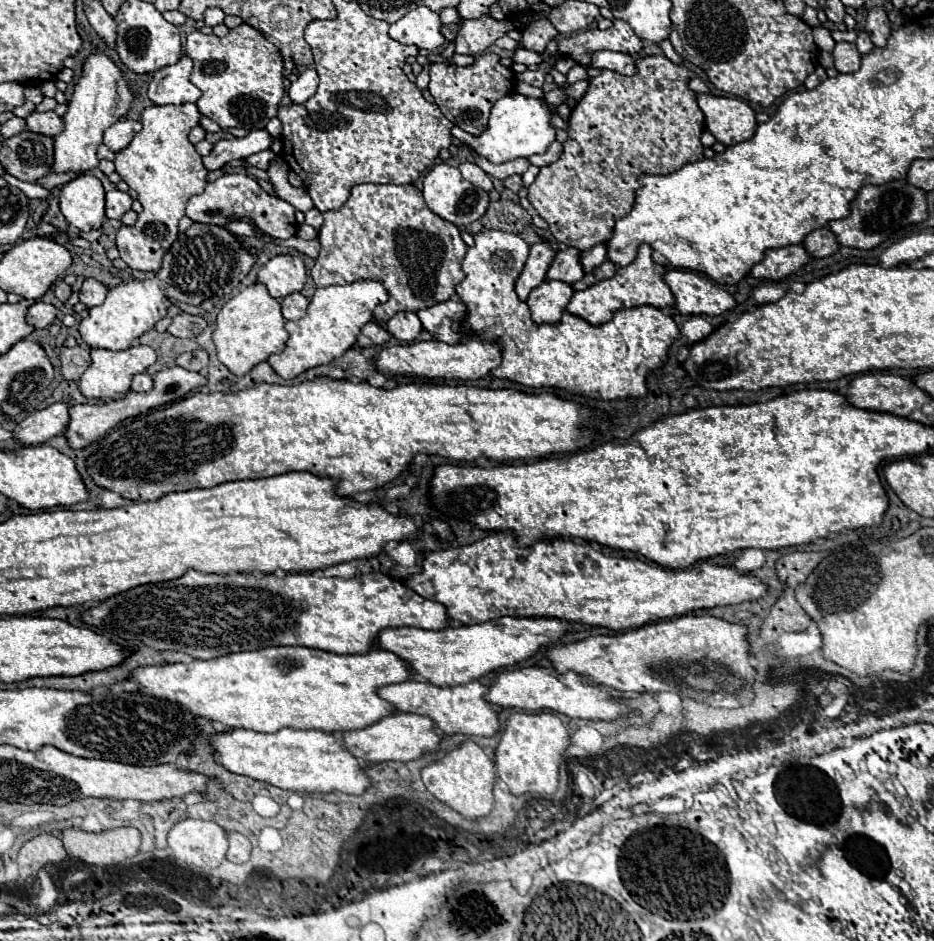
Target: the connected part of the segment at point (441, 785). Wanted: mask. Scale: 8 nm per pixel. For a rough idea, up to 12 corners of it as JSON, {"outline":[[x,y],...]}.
{"outline":[[474,742],[422,770],[466,820],[494,806],[494,762]]}

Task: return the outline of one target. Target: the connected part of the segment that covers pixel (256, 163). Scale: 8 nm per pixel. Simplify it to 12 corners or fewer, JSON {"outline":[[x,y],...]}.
{"outline":[[270,150],[246,158],[248,166],[266,170],[276,154]]}

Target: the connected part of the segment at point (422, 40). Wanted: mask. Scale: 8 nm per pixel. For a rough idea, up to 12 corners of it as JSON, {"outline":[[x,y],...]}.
{"outline":[[426,6],[390,24],[390,38],[436,50],[446,40],[440,16]]}

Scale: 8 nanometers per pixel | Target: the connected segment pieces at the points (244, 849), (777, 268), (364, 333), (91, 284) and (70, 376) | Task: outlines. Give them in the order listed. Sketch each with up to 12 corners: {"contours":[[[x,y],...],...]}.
{"contours":[[[238,832],[228,834],[226,858],[246,862],[252,844]],[[802,244],[766,250],[754,278],[782,280],[808,262]],[[376,322],[362,326],[356,344],[384,346],[392,336]],[[86,278],[78,296],[92,308],[104,302],[108,288]],[[84,344],[62,348],[62,376],[78,382],[90,366]]]}

